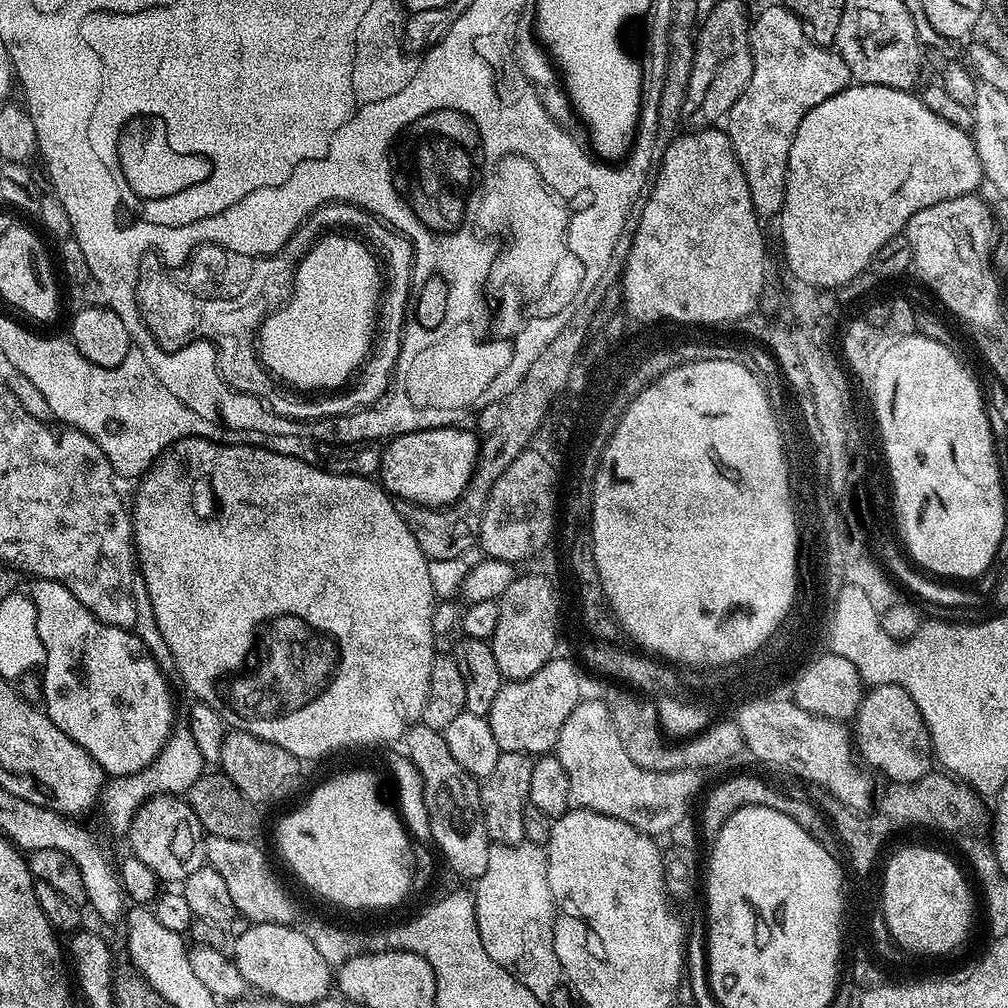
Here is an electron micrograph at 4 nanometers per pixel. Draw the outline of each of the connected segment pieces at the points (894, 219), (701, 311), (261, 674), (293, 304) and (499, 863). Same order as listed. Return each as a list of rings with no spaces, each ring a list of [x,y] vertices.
[[[853,83],[838,94],[834,94],[834,98],[826,98],[826,102],[822,102],[822,106],[814,106],[814,110],[810,110],[810,114],[806,114],[806,118],[802,118],[794,142],[790,146],[786,198],[778,217],[788,268],[802,283],[813,287],[824,282],[836,284],[837,280],[848,280],[848,276],[852,276],[852,272],[856,272],[860,268],[860,264],[866,264],[872,250],[877,249],[878,245],[886,246],[886,242],[890,242],[890,235],[895,233],[896,229],[908,226],[910,218],[914,218],[914,214],[918,214],[918,210],[926,210],[926,206],[938,206],[938,202],[946,202],[950,198],[971,196],[984,179],[985,174],[973,144],[973,137],[967,131],[944,121],[938,114],[934,114],[933,110],[928,110],[919,95],[902,88]]]
[[[719,127],[698,128],[685,131],[677,135],[674,142],[670,142],[664,149],[664,157],[658,160],[662,168],[660,184],[654,186],[652,201],[646,202],[644,224],[638,225],[636,248],[631,248],[628,260],[628,308],[636,312],[636,316],[677,316],[679,320],[717,320],[731,318],[740,312],[748,312],[751,296],[766,286],[764,279],[764,232],[760,229],[761,217],[756,215],[754,206],[750,202],[750,186],[746,186],[746,174],[734,154],[734,146],[730,142],[727,131]]]
[[[202,436],[182,438],[171,444],[163,454],[156,459],[147,472],[139,477],[136,497],[130,500],[130,515],[132,518],[132,542],[134,545],[134,560],[138,565],[138,574],[144,579],[144,585],[150,596],[150,606],[154,606],[154,622],[158,622],[158,630],[162,630],[162,638],[166,638],[166,646],[170,646],[172,663],[175,671],[180,671],[184,684],[196,695],[201,704],[208,704],[219,714],[229,729],[238,732],[249,732],[266,742],[274,742],[274,746],[282,746],[282,750],[290,750],[301,762],[316,760],[319,756],[328,756],[339,748],[352,748],[355,744],[384,744],[387,740],[399,741],[404,731],[411,724],[417,723],[423,717],[428,687],[430,686],[430,666],[434,655],[434,637],[432,635],[432,609],[438,597],[430,584],[429,559],[425,556],[422,546],[410,534],[410,526],[402,518],[397,501],[384,491],[384,485],[367,476],[344,476],[325,470],[315,464],[307,464],[298,458],[290,458],[286,454],[274,454],[265,448],[252,448],[248,444],[215,444]]]
[[[342,220],[326,224],[324,232],[318,232],[318,236],[326,236],[326,238],[318,238],[320,246],[307,247],[304,252],[305,256],[297,264],[295,261],[294,271],[288,280],[288,292],[284,298],[278,300],[278,304],[274,304],[274,312],[266,308],[261,324],[246,327],[246,338],[250,338],[252,364],[260,372],[260,376],[256,376],[256,389],[252,391],[252,395],[263,400],[273,412],[280,416],[288,416],[292,420],[321,420],[324,417],[322,408],[326,406],[326,402],[353,396],[358,391],[358,384],[356,384],[358,369],[362,366],[362,362],[376,362],[380,342],[384,340],[384,334],[388,330],[386,324],[392,326],[392,322],[388,322],[388,314],[386,314],[388,302],[390,302],[390,290],[392,290],[392,266],[390,266],[388,250],[382,246],[382,240],[374,240],[374,236],[366,228],[354,226],[354,224],[342,222]]]
[[[489,843],[486,870],[474,884],[476,921],[479,937],[486,954],[502,966],[516,981],[530,990],[542,1004],[549,1003],[556,988],[561,985],[563,968],[557,951],[554,950],[553,926],[555,904],[548,881],[548,857],[539,844],[497,844]]]

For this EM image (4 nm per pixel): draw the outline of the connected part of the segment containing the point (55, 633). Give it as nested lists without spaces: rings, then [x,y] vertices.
[[[36,578],[31,583],[26,593],[37,610],[38,636],[45,646],[43,711],[47,712],[50,722],[54,722],[66,738],[78,742],[109,777],[142,770],[160,752],[174,727],[172,694],[168,690],[166,674],[156,665],[155,658],[148,655],[148,647],[136,637],[135,631],[102,622],[58,582]]]

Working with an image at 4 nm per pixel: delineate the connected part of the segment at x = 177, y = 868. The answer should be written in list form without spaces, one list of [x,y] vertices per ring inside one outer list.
[[[150,796],[132,815],[126,829],[131,855],[146,862],[154,870],[157,880],[182,882],[194,874],[194,870],[205,867],[202,847],[206,833],[198,820],[198,815],[189,806],[187,799],[179,796]]]

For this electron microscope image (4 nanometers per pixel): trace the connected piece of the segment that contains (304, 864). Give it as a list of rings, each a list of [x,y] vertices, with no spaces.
[[[340,772],[329,780],[324,780],[308,796],[305,804],[297,806],[293,812],[288,812],[276,824],[276,844],[284,855],[286,863],[292,867],[292,872],[312,892],[317,892],[324,900],[332,904],[341,904],[344,908],[392,908],[404,900],[404,895],[409,894],[412,887],[412,845],[409,833],[406,831],[404,821],[400,819],[395,807],[387,808],[380,797],[380,788],[376,785],[376,776],[372,772]]]

